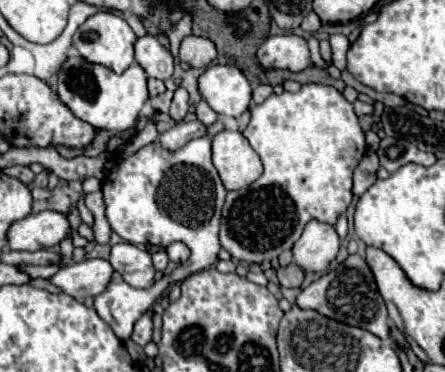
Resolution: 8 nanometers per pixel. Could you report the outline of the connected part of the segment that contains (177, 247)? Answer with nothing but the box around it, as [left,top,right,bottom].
[166,242,190,264]

